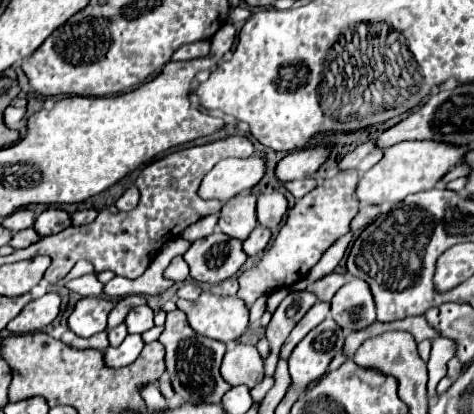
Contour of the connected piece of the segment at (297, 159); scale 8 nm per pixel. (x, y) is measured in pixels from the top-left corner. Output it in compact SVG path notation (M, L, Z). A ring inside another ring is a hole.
M319 145L319 147L307 147L295 153L285 155L277 167L275 167L275 177L279 181L295 181L295 179L303 179L303 177L311 177L321 165L323 161L329 157L329 147Z

